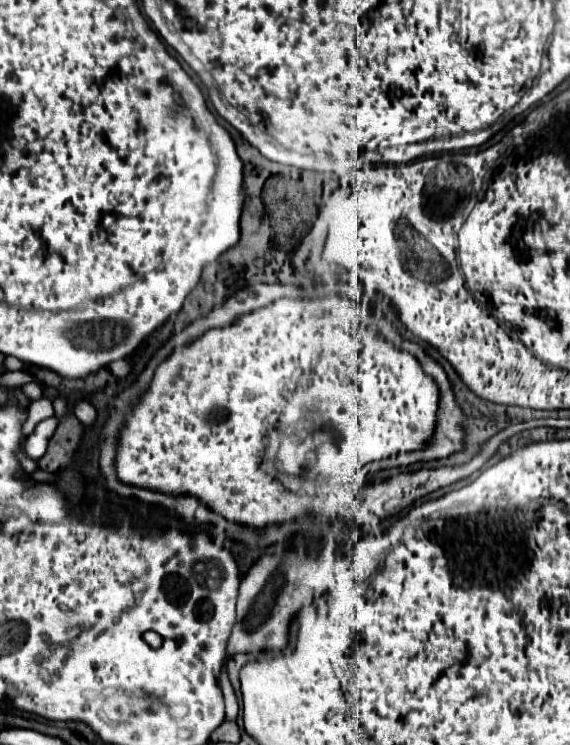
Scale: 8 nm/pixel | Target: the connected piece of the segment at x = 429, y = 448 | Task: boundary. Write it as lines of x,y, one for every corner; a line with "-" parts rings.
425,354
425,374
431,376
439,388
439,410
437,410
437,426
435,426
435,432
429,440
429,444
423,448
423,450
413,450
413,452
401,452
397,454
395,458
389,458
389,460
381,460
381,464
377,466
377,470
381,468
391,468
391,466
409,466
413,462
419,462
419,460
433,460
433,458
445,458
457,450
463,448
463,414
461,410
457,410
457,404
455,404
455,398
453,398
453,392
451,392
451,384
443,372
443,368
433,362
427,354

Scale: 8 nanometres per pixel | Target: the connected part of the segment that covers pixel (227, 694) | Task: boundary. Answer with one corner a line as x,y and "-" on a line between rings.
221,668
221,674
219,676
221,682
221,690
223,692
225,700
226,717
230,720
236,720
237,712
239,711
239,705
235,696
233,687
231,686
228,676
225,676
225,668

